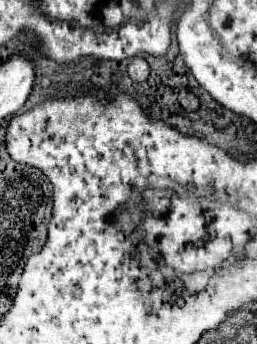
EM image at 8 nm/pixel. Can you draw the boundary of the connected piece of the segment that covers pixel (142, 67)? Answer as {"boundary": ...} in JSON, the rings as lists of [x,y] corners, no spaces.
{"boundary":[[[135,57],[129,61],[129,67],[127,67],[127,73],[133,81],[141,83],[147,79],[147,61],[143,57]]]}

